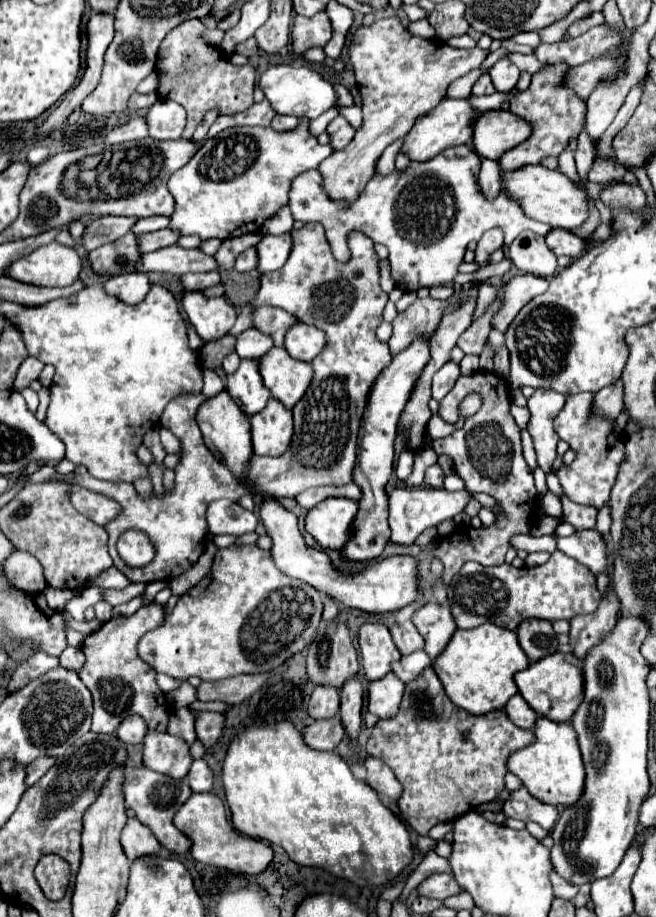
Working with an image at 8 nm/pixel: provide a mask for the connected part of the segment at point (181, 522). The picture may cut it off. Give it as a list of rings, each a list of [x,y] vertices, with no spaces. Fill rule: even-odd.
[[[204,394],[178,396],[166,406],[166,414],[162,414],[162,418],[160,418],[162,428],[170,430],[182,442],[182,458],[176,466],[176,486],[172,492],[166,492],[164,498],[152,496],[150,500],[142,500],[132,484],[112,484],[112,482],[96,480],[82,466],[78,466],[74,470],[74,482],[78,486],[84,486],[86,490],[96,490],[98,494],[104,494],[104,496],[116,500],[118,504],[122,504],[124,514],[120,518],[116,518],[114,522],[110,522],[106,526],[106,532],[110,534],[108,546],[110,546],[110,556],[114,560],[114,566],[120,572],[124,572],[132,582],[148,584],[154,580],[170,580],[170,578],[176,578],[182,572],[186,572],[192,564],[196,564],[196,560],[200,558],[200,554],[204,552],[204,546],[206,546],[206,540],[204,540],[206,532],[208,532],[206,506],[212,500],[220,500],[220,498],[238,500],[244,492],[240,482],[236,482],[236,478],[230,474],[230,470],[220,460],[214,458],[214,454],[206,448],[206,444],[202,440],[195,414],[198,406],[204,404],[204,400],[206,400]],[[124,530],[142,530],[150,538],[150,542],[156,548],[156,556],[148,566],[132,568],[118,556],[114,546]]]

